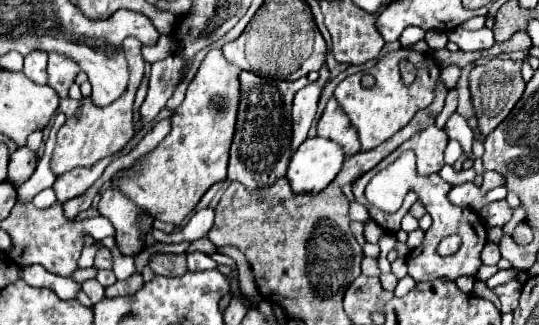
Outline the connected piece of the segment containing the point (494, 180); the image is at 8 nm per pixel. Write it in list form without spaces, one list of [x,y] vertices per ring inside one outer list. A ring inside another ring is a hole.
[[[486,172],[484,174],[484,184],[480,186],[480,190],[482,192],[490,192],[492,188],[502,186],[502,184],[504,184],[504,176],[502,174],[498,174],[498,172]]]

